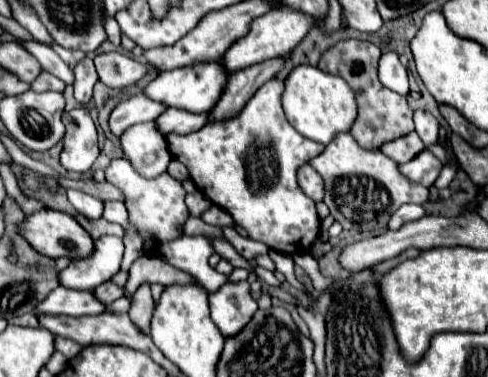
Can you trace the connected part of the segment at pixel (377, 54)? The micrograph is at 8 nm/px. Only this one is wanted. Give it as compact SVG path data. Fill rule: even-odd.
M341 40L329 50L325 50L319 60L319 70L341 76L355 90L359 116L351 128L351 136L365 150L381 150L385 142L397 140L413 130L413 108L407 104L407 98L385 88L377 78L379 58L381 58L381 50L371 42Z

